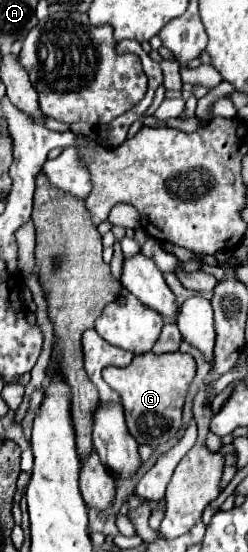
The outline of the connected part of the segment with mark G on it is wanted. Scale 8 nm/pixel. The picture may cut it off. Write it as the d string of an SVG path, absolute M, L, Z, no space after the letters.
M183 352L169 354L139 354L125 368L107 366L103 368L103 380L121 396L125 408L125 420L131 436L139 444L149 444L151 448L177 436L181 428L181 406L187 388L195 376L195 360Z

